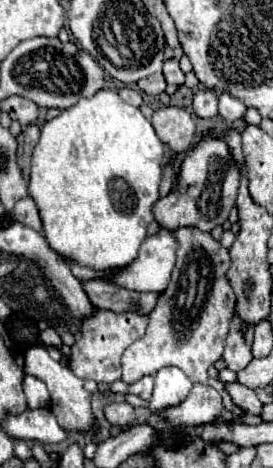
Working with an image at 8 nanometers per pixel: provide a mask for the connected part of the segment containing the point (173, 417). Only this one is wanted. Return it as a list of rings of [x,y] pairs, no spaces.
[[[194,383],[190,395],[186,397],[186,401],[182,401],[182,405],[162,409],[160,413],[172,425],[192,427],[192,425],[202,425],[202,423],[214,421],[222,409],[224,409],[222,397],[214,387]]]

